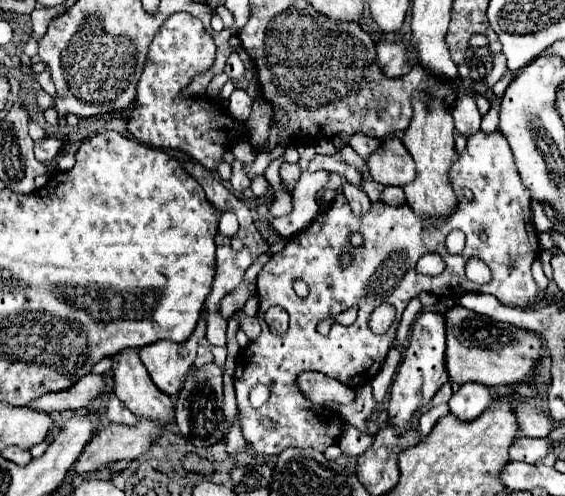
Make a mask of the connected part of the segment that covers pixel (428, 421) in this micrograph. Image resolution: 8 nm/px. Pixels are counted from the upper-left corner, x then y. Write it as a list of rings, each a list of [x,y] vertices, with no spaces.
[[[438,405],[438,407],[432,407],[428,413],[424,413],[424,415],[420,417],[420,431],[422,431],[422,435],[428,435],[428,433],[432,431],[432,427],[436,425],[436,421],[438,421],[440,417],[448,415],[448,413],[450,413],[448,405]]]

